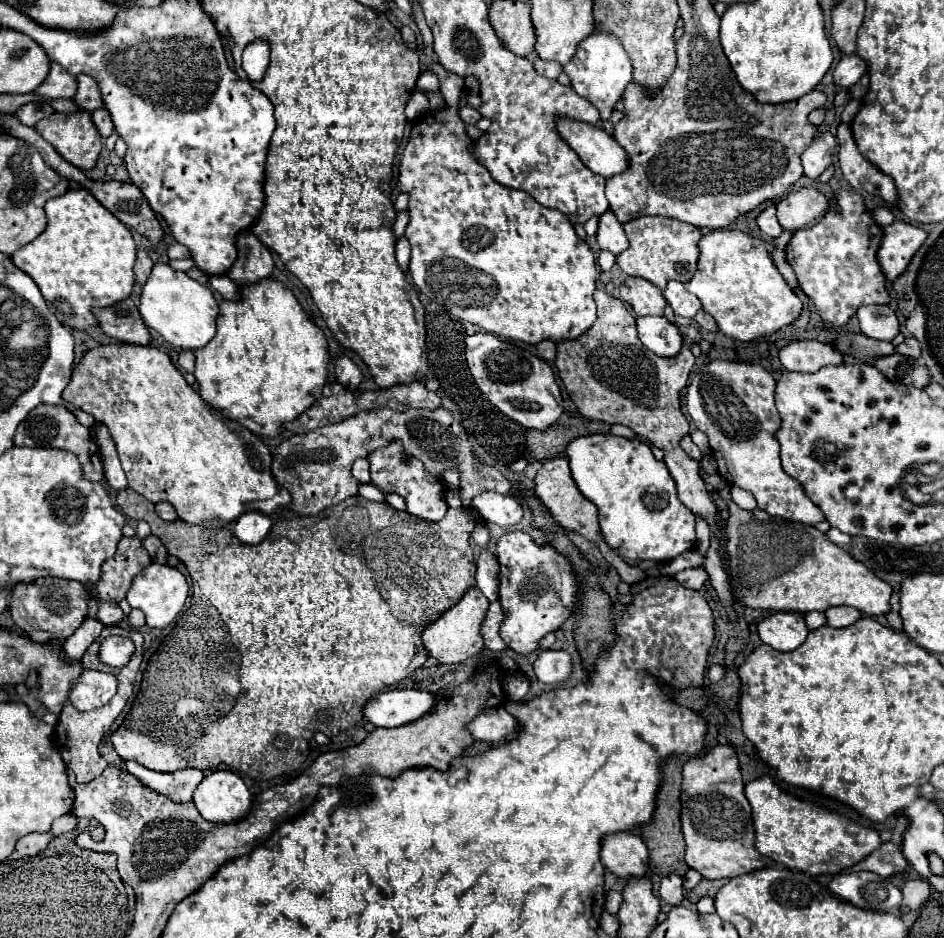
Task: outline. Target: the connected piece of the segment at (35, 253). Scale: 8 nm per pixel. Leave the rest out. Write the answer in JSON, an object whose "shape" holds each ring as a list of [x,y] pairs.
{"shape":[[[74,188],[58,198],[50,198],[44,208],[48,218],[46,230],[36,240],[20,248],[12,256],[12,262],[36,282],[46,300],[46,306],[64,326],[76,330],[96,326],[96,318],[92,316],[94,306],[112,306],[114,302],[128,298],[132,292],[132,268],[136,262],[136,244],[132,232],[116,216],[112,216],[112,212],[108,212],[86,188]]]}

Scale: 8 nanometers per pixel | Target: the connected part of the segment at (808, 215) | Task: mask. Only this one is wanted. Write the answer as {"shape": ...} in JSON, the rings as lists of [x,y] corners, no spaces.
{"shape":[[[802,188],[798,192],[790,192],[788,196],[776,202],[778,222],[784,230],[796,232],[808,226],[812,220],[822,216],[830,208],[828,198],[814,188]]]}

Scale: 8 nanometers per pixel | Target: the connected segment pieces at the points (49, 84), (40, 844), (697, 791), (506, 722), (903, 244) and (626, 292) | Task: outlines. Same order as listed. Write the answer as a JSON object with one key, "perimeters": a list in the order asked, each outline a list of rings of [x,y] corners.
{"perimeters":[[[[52,62],[46,80],[38,86],[38,94],[46,98],[72,98],[76,94],[76,78],[70,72],[64,72],[60,64]]],[[[46,832],[46,834],[28,834],[28,836],[24,836],[24,838],[18,840],[16,850],[12,852],[12,856],[10,856],[6,862],[10,864],[12,860],[20,860],[20,858],[26,858],[26,856],[36,856],[38,852],[42,852],[42,850],[48,846],[50,840],[52,840],[52,834],[50,834],[50,832]]],[[[714,746],[710,752],[690,758],[682,768],[682,832],[686,840],[686,864],[698,870],[704,878],[736,878],[754,872],[764,866],[774,866],[770,858],[764,858],[754,848],[754,828],[750,816],[750,804],[744,796],[744,782],[736,752],[730,746]]],[[[500,706],[500,708],[486,708],[482,710],[472,722],[466,724],[468,732],[474,740],[480,742],[498,742],[510,732],[518,728],[516,720]]],[[[902,220],[884,228],[884,240],[878,250],[878,262],[888,280],[896,280],[908,266],[914,252],[926,240],[926,232]]],[[[626,278],[620,286],[620,300],[632,306],[636,316],[662,316],[666,298],[662,290],[642,278]]]]}

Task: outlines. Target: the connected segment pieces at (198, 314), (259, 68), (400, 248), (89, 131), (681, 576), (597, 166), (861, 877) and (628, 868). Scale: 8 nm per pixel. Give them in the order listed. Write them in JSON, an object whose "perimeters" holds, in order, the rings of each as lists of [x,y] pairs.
{"perimeters":[[[[154,264],[150,278],[142,288],[138,310],[144,324],[176,348],[198,350],[216,336],[218,302],[214,300],[212,290],[188,278],[186,272],[174,272],[168,264]]],[[[254,40],[250,42],[246,48],[244,48],[244,72],[248,74],[248,78],[252,82],[258,82],[262,80],[264,72],[266,72],[266,66],[270,62],[270,44],[266,40]]],[[[406,238],[398,240],[396,244],[396,262],[400,266],[402,272],[408,272],[408,264],[410,264],[410,244]]],[[[78,110],[72,114],[54,112],[36,124],[36,130],[48,140],[56,152],[80,170],[92,170],[102,150],[102,138],[92,124],[88,112]]],[[[688,568],[674,576],[674,580],[678,580],[682,586],[688,586],[692,590],[700,590],[704,586],[706,578],[708,578],[708,574],[704,572],[704,568]]],[[[556,118],[556,130],[592,172],[610,178],[626,170],[626,152],[600,126],[572,118]]],[[[852,872],[834,876],[830,890],[842,900],[874,912],[888,912],[902,904],[902,892],[888,880],[872,872]]],[[[630,832],[606,836],[600,858],[606,870],[610,870],[612,874],[624,880],[632,876],[642,878],[650,872],[646,844],[640,840],[640,836]]]]}

